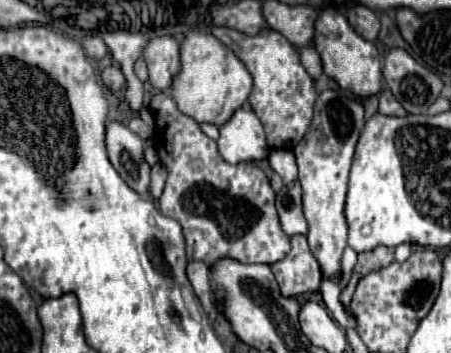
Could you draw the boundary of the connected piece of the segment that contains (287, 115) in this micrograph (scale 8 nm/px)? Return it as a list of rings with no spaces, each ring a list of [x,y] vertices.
[[[212,27],[212,33],[216,33],[216,37],[220,37],[250,71],[254,79],[254,89],[250,93],[250,107],[264,125],[268,145],[272,149],[288,149],[298,145],[298,141],[310,127],[312,109],[318,93],[314,89],[314,81],[300,63],[296,47],[282,33],[272,29],[270,31],[262,29],[254,37],[226,27],[222,29]]]

